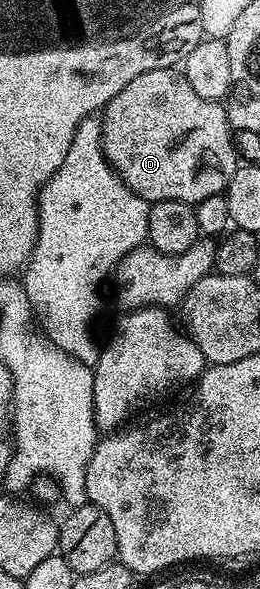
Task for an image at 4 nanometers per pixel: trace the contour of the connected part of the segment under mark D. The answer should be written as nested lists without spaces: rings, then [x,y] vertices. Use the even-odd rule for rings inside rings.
[[[153,69],[152,71],[144,71],[144,75],[136,75],[136,79],[132,79],[132,83],[128,83],[128,87],[124,87],[124,91],[120,91],[120,95],[116,95],[106,104],[100,120],[102,122],[102,143],[100,148],[102,154],[106,157],[106,162],[118,173],[119,179],[133,193],[140,195],[145,201],[151,203],[155,201],[179,201],[180,203],[188,203],[195,206],[204,199],[209,199],[211,195],[225,193],[232,175],[236,175],[238,170],[240,154],[234,144],[234,134],[226,114],[226,105],[220,101],[200,99],[200,95],[196,95],[196,91],[192,91],[192,87],[186,82],[185,76],[174,69]]]

